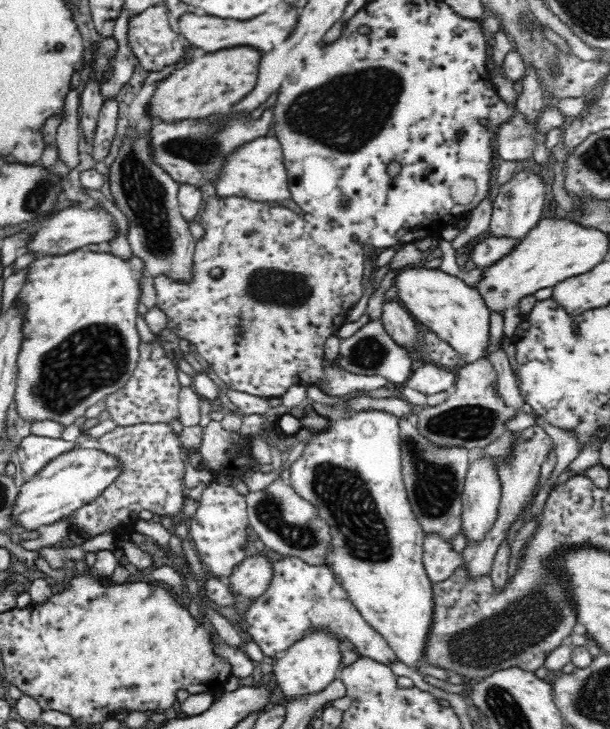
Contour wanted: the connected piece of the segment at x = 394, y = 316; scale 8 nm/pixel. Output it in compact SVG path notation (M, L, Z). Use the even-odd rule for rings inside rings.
M391 301L391 302L384 302L383 306L383 315L381 316L382 325L384 325L384 329L394 343L400 345L400 347L410 351L410 355L412 355L413 361L413 354L418 354L420 348L418 346L418 332L416 331L416 322L412 319L412 315L403 308L402 304L398 301Z

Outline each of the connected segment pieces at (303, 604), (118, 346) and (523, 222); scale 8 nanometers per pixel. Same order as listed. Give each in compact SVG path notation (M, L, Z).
M290 556L272 562L270 586L247 607L243 614L246 632L260 647L264 658L278 659L308 632L330 631L338 644L345 640L352 642L360 657L387 665L398 659L386 640L362 619L326 565L310 565Z
M81 249L60 256L34 259L26 267L26 282L14 299L14 307L24 313L22 342L16 362L16 388L13 401L22 420L33 423L53 420L67 428L84 412L108 395L122 388L138 362L140 334L136 329L138 316L138 283L145 276L142 260L130 257L124 261L107 250L83 252Z
M534 170L520 171L505 184L497 186L492 202L492 213L488 224L488 236L521 241L542 218L546 200L546 185Z

